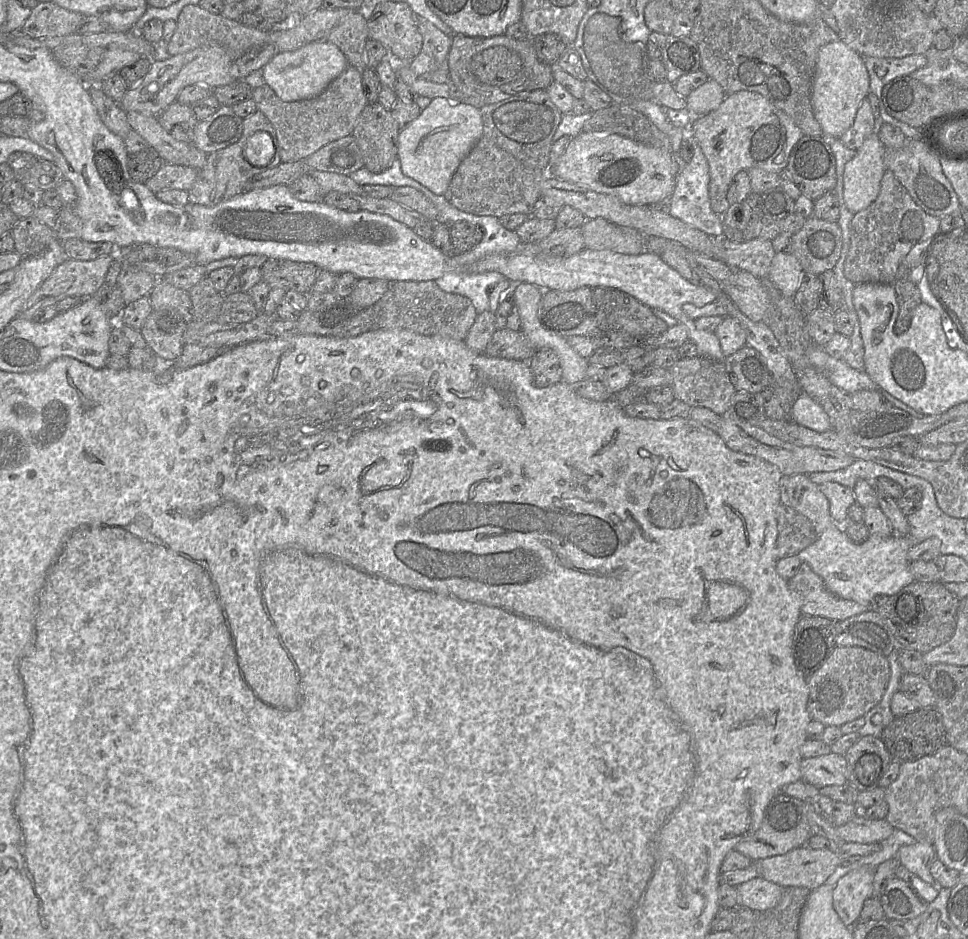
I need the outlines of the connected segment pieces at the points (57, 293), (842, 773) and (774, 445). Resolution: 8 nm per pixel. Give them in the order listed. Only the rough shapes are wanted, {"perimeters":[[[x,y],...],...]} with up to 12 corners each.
{"perimeters":[[[109,254],[64,259],[29,297],[17,317],[65,297],[85,299],[104,284]],[[843,755],[802,758],[802,780],[818,789],[844,785]],[[726,415],[726,446],[775,465],[784,477],[831,472],[855,459],[844,451],[800,447]]]}

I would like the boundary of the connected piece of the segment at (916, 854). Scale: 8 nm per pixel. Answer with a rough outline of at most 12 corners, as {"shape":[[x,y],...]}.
{"shape":[[917,841],[901,846],[900,865],[932,885],[935,848]]}

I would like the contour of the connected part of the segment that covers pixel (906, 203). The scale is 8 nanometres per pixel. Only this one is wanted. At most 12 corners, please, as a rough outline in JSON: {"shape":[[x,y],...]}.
{"shape":[[886,170],[854,214],[845,277],[895,282],[912,247],[940,231]]}

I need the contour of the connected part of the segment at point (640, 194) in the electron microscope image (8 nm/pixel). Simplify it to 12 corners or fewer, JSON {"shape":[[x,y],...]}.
{"shape":[[580,132],[551,174],[629,205],[670,198],[674,152]]}

